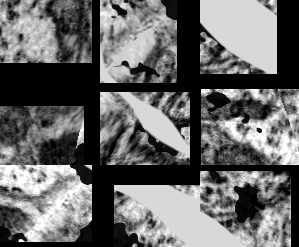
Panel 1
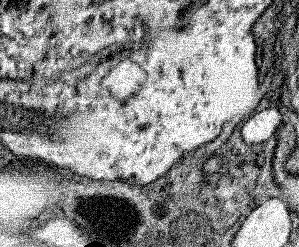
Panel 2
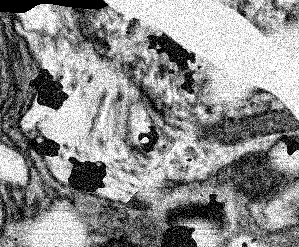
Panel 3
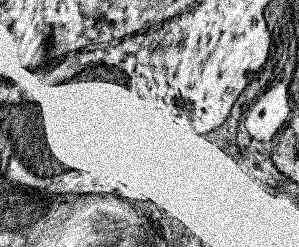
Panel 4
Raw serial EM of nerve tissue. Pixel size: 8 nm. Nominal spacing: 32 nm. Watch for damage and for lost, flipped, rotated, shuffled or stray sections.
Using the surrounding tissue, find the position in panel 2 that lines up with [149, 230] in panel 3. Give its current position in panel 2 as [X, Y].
[153, 241]

